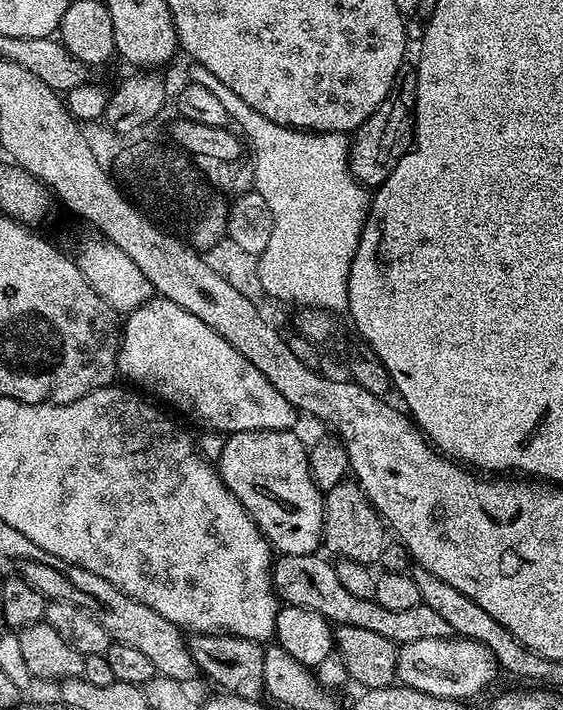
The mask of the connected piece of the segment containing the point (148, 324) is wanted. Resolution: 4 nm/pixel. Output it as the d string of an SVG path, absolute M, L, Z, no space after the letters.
M163 298L147 300L127 313L116 367L119 375L129 380L129 385L145 393L153 392L148 394L157 401L173 404L178 411L209 424L216 432L231 434L297 427L296 408L266 382L262 370L250 366L250 362L246 362L222 334L210 330L202 318Z

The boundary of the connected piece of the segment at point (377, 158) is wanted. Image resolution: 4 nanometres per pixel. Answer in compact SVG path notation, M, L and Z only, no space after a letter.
M402 66L390 86L390 94L380 103L378 110L362 122L350 140L350 167L356 179L369 190L375 190L390 178L394 166L412 147L414 117L416 115L416 91L418 78L412 66Z

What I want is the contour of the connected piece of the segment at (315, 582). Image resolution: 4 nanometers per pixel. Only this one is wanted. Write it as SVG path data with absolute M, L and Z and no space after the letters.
M320 554L280 556L272 565L272 589L285 605L314 610L336 626L371 630L374 634L382 634L382 638L390 638L390 642L398 646L419 642L422 638L446 638L450 635L446 621L435 610L430 610L430 606L421 603L410 606L410 610L386 610L386 606L376 599L367 600L350 594L350 590L338 582L335 563L328 560L323 560Z

